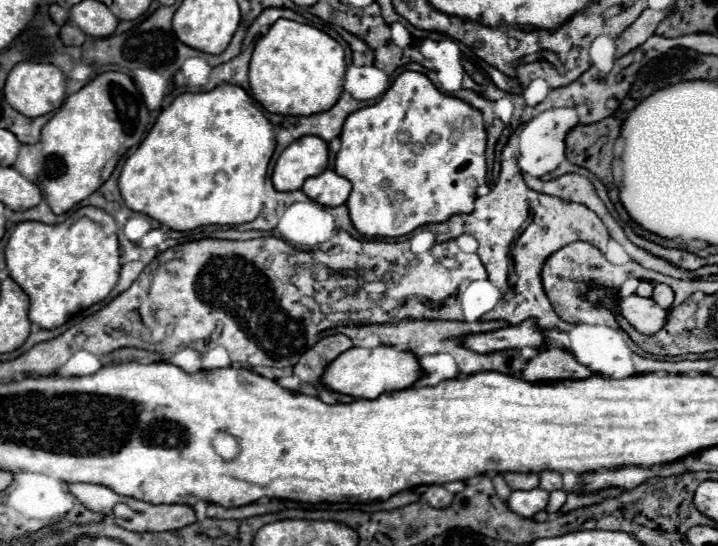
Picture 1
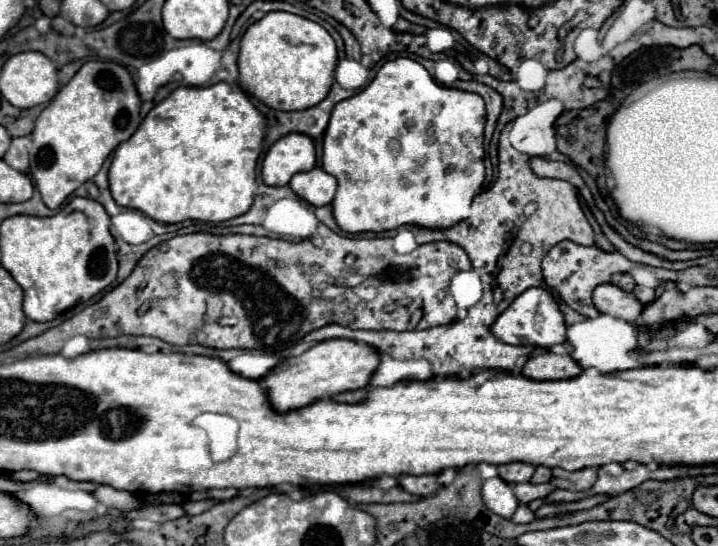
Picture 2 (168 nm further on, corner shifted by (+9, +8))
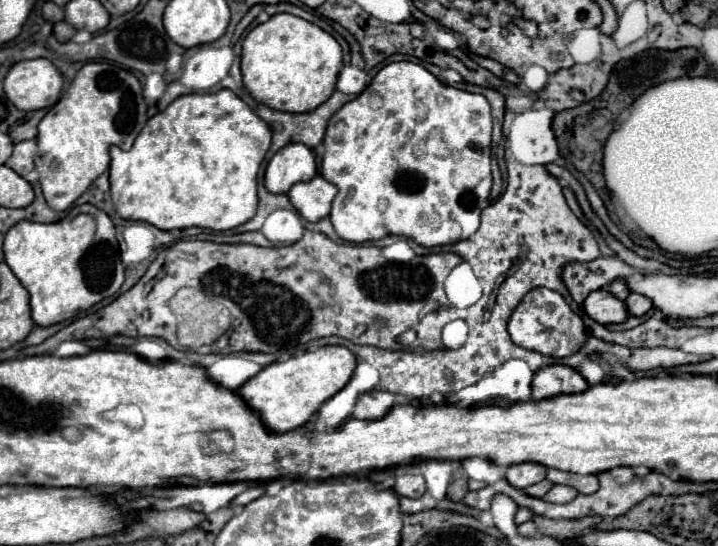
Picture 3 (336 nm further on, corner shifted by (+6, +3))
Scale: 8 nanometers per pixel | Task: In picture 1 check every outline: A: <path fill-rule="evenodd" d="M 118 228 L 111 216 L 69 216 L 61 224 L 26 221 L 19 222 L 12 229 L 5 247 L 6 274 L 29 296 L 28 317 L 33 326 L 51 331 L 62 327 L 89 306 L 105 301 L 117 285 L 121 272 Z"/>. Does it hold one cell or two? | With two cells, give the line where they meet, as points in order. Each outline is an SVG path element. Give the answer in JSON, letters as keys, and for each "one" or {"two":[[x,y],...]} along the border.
{"A":"one"}

